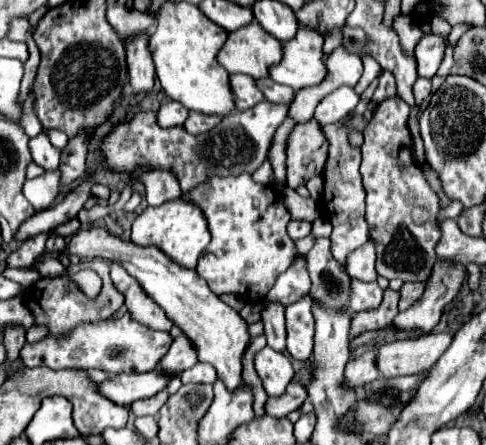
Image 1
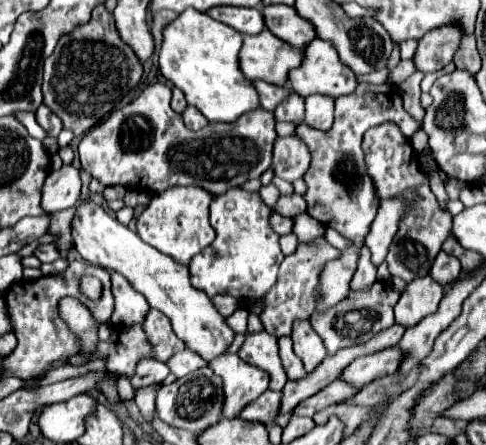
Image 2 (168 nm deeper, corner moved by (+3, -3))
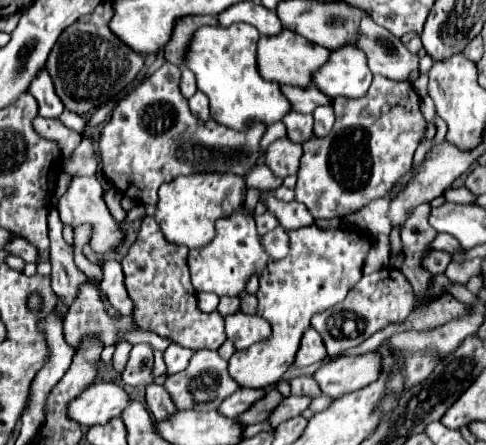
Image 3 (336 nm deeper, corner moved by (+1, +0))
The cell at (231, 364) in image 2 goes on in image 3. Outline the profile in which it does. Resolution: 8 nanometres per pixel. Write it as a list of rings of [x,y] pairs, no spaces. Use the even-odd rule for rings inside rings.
[[[316,224],[290,230],[290,252],[278,260],[270,274],[260,276],[258,316],[270,322],[272,336],[266,344],[256,344],[246,352],[234,352],[228,360],[228,372],[240,388],[266,388],[282,380],[292,366],[298,344],[310,318],[316,312],[338,304],[346,292],[362,278],[362,264],[370,250],[370,238],[358,230],[320,230]]]

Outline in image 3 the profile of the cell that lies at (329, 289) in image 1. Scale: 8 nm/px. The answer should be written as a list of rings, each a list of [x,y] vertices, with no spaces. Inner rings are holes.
[[[262,194],[262,200],[268,206],[268,212],[272,212],[274,216],[278,216],[280,226],[286,230],[294,230],[294,228],[302,228],[302,226],[310,226],[314,222],[314,218],[310,216],[308,208],[304,208],[304,204],[300,202],[280,202],[274,198],[274,194]]]

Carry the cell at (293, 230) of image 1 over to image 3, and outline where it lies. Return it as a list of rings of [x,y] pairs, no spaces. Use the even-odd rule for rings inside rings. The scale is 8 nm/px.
[[[266,212],[262,216],[256,216],[256,228],[258,228],[260,236],[264,236],[270,230],[274,230],[276,226],[278,226],[278,218],[274,218],[274,214],[270,216],[270,212]]]

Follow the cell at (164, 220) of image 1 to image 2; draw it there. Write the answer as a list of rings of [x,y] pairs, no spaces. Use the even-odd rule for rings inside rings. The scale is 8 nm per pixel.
[[[170,187],[154,195],[150,205],[138,217],[138,235],[144,243],[164,251],[164,255],[172,255],[176,263],[188,265],[192,255],[200,253],[214,241],[214,229],[208,221],[208,207],[214,195],[200,187]]]

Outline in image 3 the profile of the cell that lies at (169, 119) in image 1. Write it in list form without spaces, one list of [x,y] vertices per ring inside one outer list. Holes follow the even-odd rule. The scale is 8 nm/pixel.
[[[182,70],[182,78],[180,78],[180,92],[184,98],[190,98],[196,92],[196,80],[194,74],[190,70]]]

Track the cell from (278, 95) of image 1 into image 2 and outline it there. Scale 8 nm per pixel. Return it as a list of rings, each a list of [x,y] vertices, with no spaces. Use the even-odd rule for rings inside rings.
[[[290,95],[282,105],[276,107],[274,117],[278,121],[288,121],[288,123],[300,123],[304,121],[304,103],[300,95]]]

